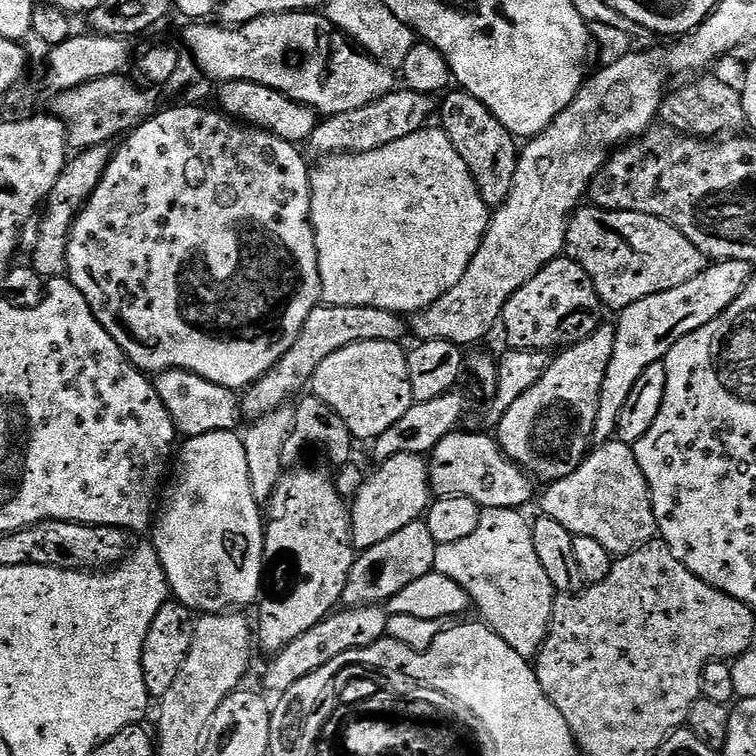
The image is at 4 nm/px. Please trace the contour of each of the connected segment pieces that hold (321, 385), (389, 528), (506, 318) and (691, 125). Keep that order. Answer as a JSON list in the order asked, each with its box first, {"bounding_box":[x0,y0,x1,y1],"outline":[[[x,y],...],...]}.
[{"bounding_box":[310,342,414,442],"outline":[[[358,342],[354,346],[334,350],[334,354],[316,368],[310,385],[311,395],[326,402],[326,406],[346,422],[350,434],[357,441],[375,442],[414,403],[408,357],[402,349],[394,342]]]},{"bounding_box":[350,454,434,549],"outline":[[[394,454],[394,458],[383,461],[380,468],[350,500],[352,513],[352,542],[357,549],[378,546],[378,542],[390,538],[402,526],[421,519],[434,499],[432,485],[428,483],[428,461],[414,454]]]},{"bounding_box":[502,255,602,353],"outline":[[[567,255],[559,256],[534,274],[509,298],[504,307],[502,329],[508,348],[542,350],[551,353],[552,348],[563,350],[590,338],[602,323],[600,295],[592,276],[582,270],[577,260]]]},{"bounding_box":[659,76,747,139],"outline":[[[712,76],[702,77],[697,77],[696,82],[690,82],[678,90],[671,89],[665,93],[660,104],[659,121],[665,127],[700,139],[722,138],[739,133],[736,131],[747,125],[739,89]]]}]

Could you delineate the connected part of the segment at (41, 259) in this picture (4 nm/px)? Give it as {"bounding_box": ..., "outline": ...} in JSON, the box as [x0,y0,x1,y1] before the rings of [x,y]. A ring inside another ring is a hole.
{"bounding_box":[30,143,113,278],"outline":[[[111,143],[99,144],[93,148],[77,151],[65,164],[58,182],[54,182],[54,190],[50,190],[48,199],[42,208],[42,215],[38,220],[36,244],[30,250],[30,256],[32,256],[30,266],[39,276],[51,278],[67,273],[68,239],[72,233],[72,224],[81,208],[84,207],[84,203],[92,197],[106,166],[112,161],[113,151]]]}

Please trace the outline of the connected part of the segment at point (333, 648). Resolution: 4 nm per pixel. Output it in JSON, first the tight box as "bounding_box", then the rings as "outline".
{"bounding_box":[263,606,390,694],"outline":[[[369,606],[367,608],[345,607],[343,610],[333,612],[331,616],[318,622],[318,626],[306,630],[302,638],[294,638],[290,646],[286,646],[269,659],[272,661],[264,672],[265,686],[263,687],[269,693],[273,692],[272,694],[285,692],[294,686],[294,682],[302,682],[302,678],[306,678],[311,672],[317,672],[322,666],[326,666],[326,662],[338,658],[338,654],[368,648],[374,642],[385,639],[390,616],[389,613],[384,613],[384,610],[380,606]]]}

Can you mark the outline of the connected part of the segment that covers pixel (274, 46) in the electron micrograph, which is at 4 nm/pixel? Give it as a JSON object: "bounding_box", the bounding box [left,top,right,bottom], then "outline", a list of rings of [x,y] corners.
{"bounding_box":[184,11,393,117],"outline":[[[319,11],[279,12],[262,18],[254,18],[242,26],[208,23],[212,22],[189,23],[187,25],[189,28],[184,32],[184,44],[188,47],[193,62],[197,64],[195,67],[209,81],[258,82],[262,86],[268,86],[270,90],[281,92],[291,100],[296,100],[299,104],[304,104],[321,117],[358,110],[358,106],[366,106],[382,98],[387,92],[393,91],[393,69],[386,64],[381,64],[373,56],[369,56],[367,52],[357,47],[348,36],[328,20],[327,16]]]}

